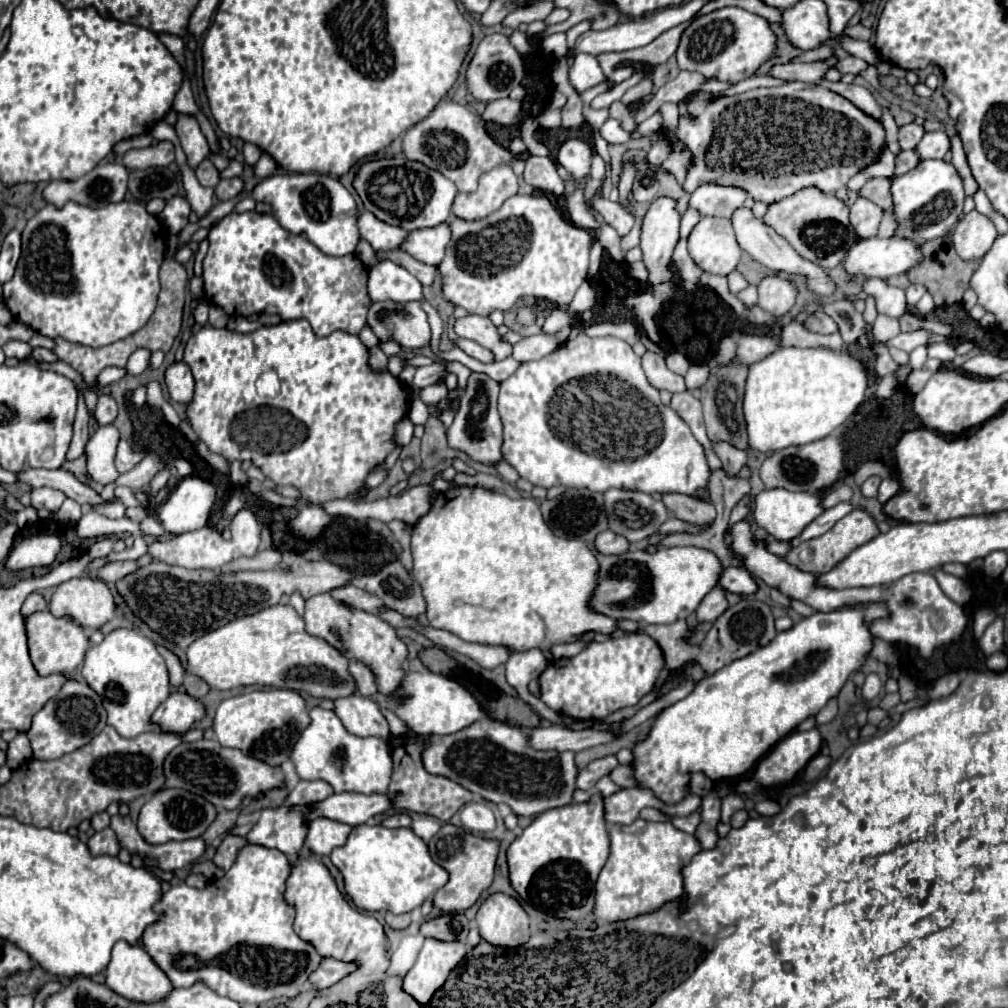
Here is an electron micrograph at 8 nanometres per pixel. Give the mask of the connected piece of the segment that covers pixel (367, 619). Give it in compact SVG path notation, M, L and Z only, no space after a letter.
M317 594L305 600L305 630L313 636L323 638L331 646L335 646L339 652L343 652L349 660L361 660L365 662L377 676L377 688L383 694L391 694L399 688L405 672L407 672L407 648L397 638L393 626L385 624L379 616L351 608L347 604L341 604L339 600L333 600L329 594Z

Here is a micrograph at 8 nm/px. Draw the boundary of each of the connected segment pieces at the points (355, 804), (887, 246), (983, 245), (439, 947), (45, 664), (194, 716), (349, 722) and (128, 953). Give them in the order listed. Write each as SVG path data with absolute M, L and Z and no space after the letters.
M333 794L323 802L315 804L315 810L311 812L309 820L325 816L331 820L345 822L349 826L365 824L369 818L383 814L385 810L393 808L393 800L387 794Z
M869 238L849 248L843 268L849 276L887 280L889 276L905 274L921 258L919 242L905 238Z
M971 210L955 224L953 248L963 260L979 260L985 256L985 252L989 252L997 236L999 232L987 216Z
M425 938L413 968L405 974L403 990L417 1002L427 1004L431 996L443 986L449 972L461 962L465 952L467 948L463 942L441 942Z
M49 610L35 612L27 618L27 638L29 638L29 656L33 662L33 668L39 676L51 676L51 674L71 674L81 662L91 646L87 632L73 624L71 618L55 618Z
M173 692L151 716L151 722L161 732L185 732L193 722L205 716L203 704L187 694Z
M349 696L335 700L335 712L341 718L347 732L359 738L377 736L381 740L389 738L389 724L381 714L377 702L365 696Z
M119 940L113 946L111 962L105 968L105 978L107 978L105 984L111 990L133 1002L157 1002L163 1000L173 990L169 978L161 972L161 968L157 968L157 964L151 960L145 948L141 944L129 944L125 940Z

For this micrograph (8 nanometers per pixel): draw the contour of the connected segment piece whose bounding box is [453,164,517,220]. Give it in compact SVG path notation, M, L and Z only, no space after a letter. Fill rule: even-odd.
M501 164L481 174L475 192L459 192L455 196L453 214L463 220L479 220L499 210L501 204L515 194L517 194L517 176L511 166Z

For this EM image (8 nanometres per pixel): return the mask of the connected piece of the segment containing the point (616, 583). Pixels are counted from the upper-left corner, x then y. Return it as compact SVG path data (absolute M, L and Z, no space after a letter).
M659 548L653 552L625 552L621 556L601 556L597 552L599 572L597 586L589 598L589 608L613 620L629 618L643 624L671 624L687 618L703 596L717 586L723 564L707 550L685 548Z

